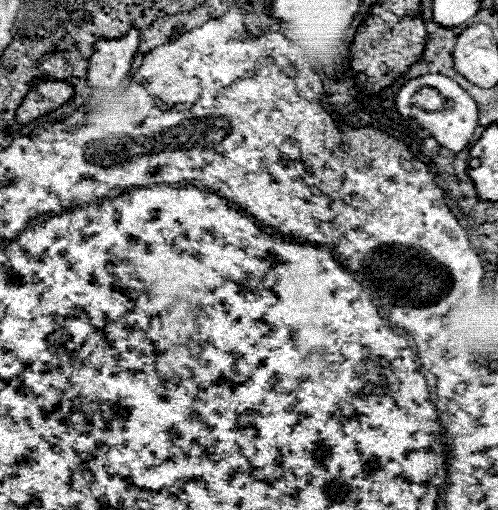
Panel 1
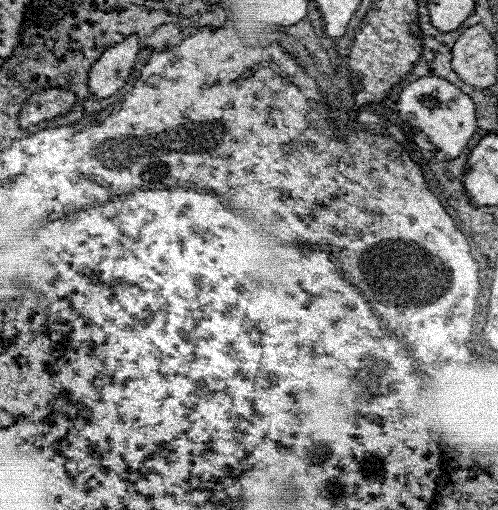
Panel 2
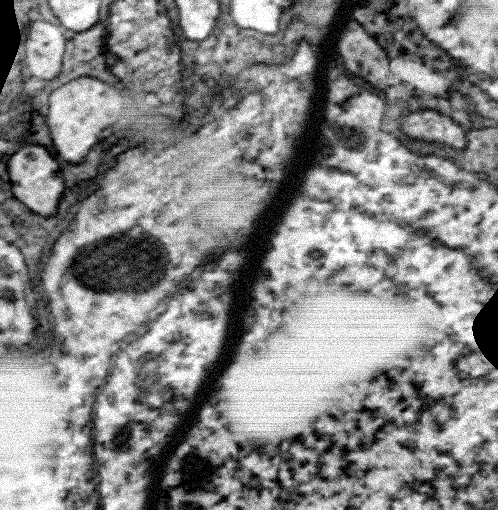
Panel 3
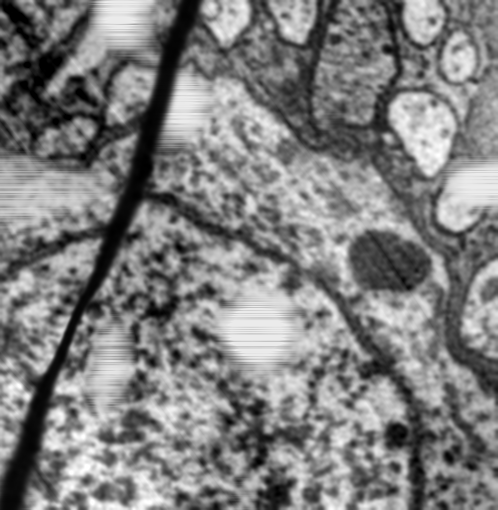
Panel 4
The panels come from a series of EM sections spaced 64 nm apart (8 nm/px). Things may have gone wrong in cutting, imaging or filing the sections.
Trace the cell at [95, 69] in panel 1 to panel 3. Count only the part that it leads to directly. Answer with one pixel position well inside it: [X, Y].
[362, 56]

